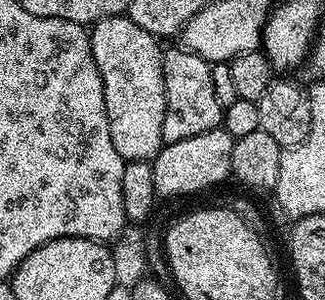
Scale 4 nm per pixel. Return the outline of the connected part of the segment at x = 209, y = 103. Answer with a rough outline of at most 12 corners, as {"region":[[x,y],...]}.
{"region":[[182,45],[163,52],[163,142],[223,122],[211,64]]}

